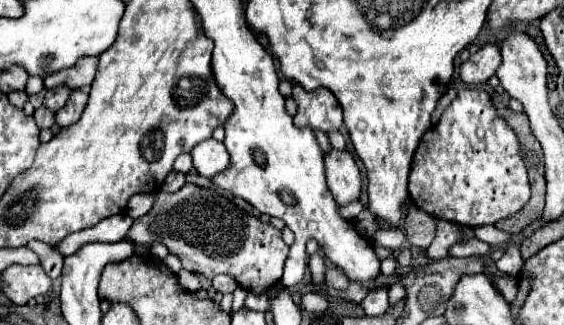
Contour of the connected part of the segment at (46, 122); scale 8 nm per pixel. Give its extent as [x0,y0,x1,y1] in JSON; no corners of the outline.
[34,106,56,128]

